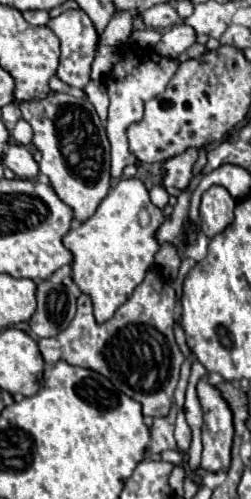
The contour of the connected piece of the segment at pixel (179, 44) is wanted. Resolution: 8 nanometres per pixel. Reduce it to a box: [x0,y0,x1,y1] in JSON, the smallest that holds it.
[154,23,196,57]

